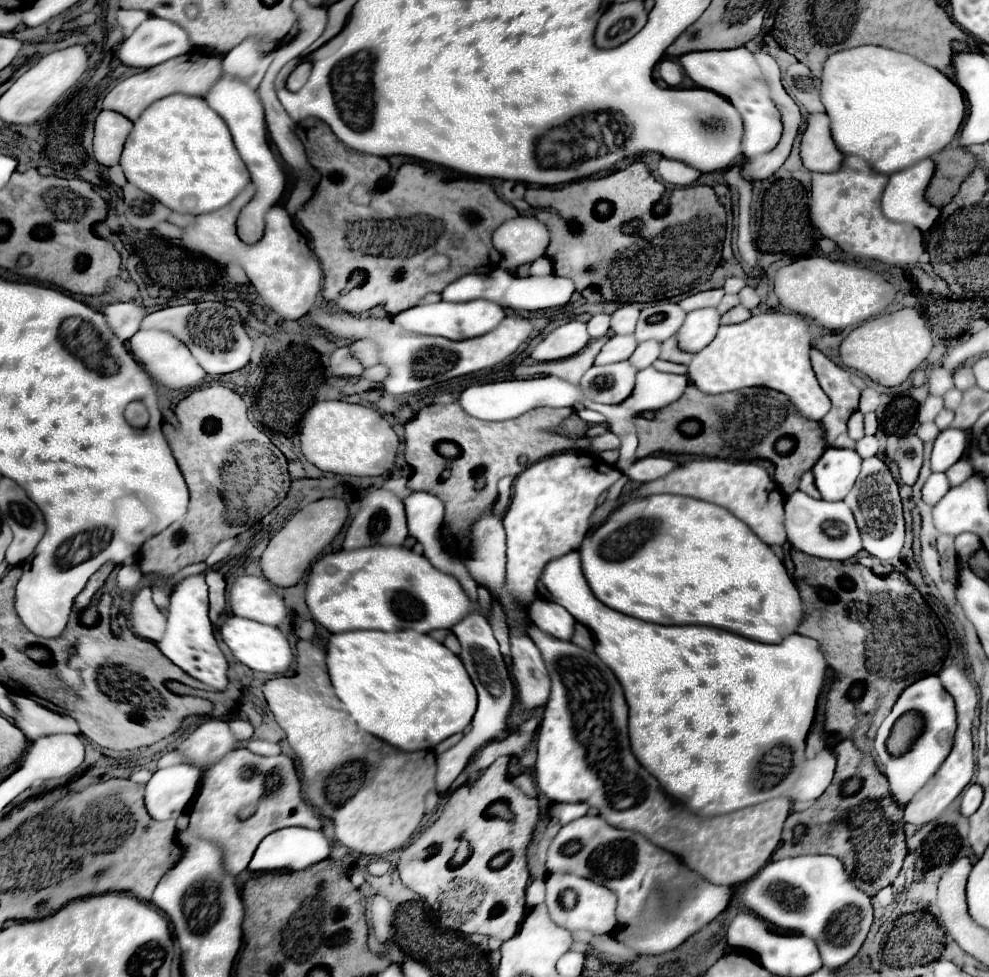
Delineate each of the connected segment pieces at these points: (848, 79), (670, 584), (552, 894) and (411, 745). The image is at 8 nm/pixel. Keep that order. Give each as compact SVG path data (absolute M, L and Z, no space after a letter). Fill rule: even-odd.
M875 45L827 57L821 97L831 117L831 135L845 155L865 159L875 171L891 175L947 147L965 119L965 99L957 83L921 59Z
M683 495L637 497L615 509L579 547L583 575L607 607L659 625L709 625L755 639L781 643L803 621L803 601L773 549L727 509Z
M551 873L547 877L547 893L545 893L545 905L549 909L549 917L555 925L567 929L567 931L591 931L591 933L611 933L615 929L615 905L617 897L603 885L595 885L593 881L587 881L577 875L565 875L565 873ZM565 891L575 891L577 901L573 907L565 907L561 901L561 895Z
M347 631L335 633L327 645L327 667L337 697L359 729L401 751L433 749L443 739L463 731L477 709L477 691L461 663L443 643L415 631Z

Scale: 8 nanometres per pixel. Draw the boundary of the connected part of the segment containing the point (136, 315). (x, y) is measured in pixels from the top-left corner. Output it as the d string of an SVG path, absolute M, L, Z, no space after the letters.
M113 303L113 305L103 307L103 313L113 333L123 341L131 339L141 329L141 321L147 315L145 307L135 305L135 303Z

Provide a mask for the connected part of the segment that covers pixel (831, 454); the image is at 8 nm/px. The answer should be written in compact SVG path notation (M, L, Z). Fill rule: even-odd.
M829 447L813 467L815 485L825 501L841 501L853 489L863 459L853 449Z

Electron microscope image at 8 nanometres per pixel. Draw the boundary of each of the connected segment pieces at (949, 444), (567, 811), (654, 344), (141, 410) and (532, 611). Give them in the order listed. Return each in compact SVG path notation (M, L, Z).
M945 429L935 439L933 455L931 455L931 469L933 471L947 471L953 463L957 463L969 445L969 437L963 429Z
M573 803L573 805L563 805L561 807L561 815L559 815L559 823L561 825L567 825L569 821L585 815L589 811L589 805L583 805L583 803Z
M645 341L645 343L639 343L635 353L629 357L629 361L637 369L645 369L645 367L653 365L653 361L659 359L659 353L661 353L661 343L659 341Z
M129 403L125 409L125 417L127 417L129 425L143 427L143 425L147 425L147 407L143 403Z
M535 601L529 605L527 615L533 625L537 625L541 631L557 637L557 639L571 639L575 619L573 615L561 607L559 603L549 603L549 601Z

